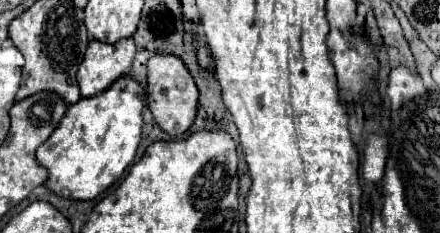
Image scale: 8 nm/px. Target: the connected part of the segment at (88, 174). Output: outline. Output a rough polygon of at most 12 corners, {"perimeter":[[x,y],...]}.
{"perimeter":[[144,88],[80,98],[36,150],[44,182],[92,200],[132,164]]}

